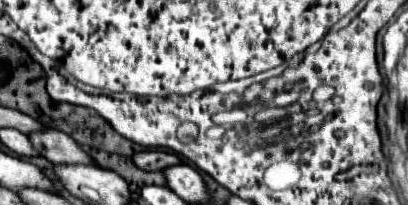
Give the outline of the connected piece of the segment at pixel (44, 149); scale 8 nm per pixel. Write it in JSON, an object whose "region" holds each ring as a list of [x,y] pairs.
{"region":[[[42,129],[28,133],[30,143],[34,143],[34,149],[38,155],[46,157],[50,163],[94,163],[86,151],[66,133],[58,129]]]}

